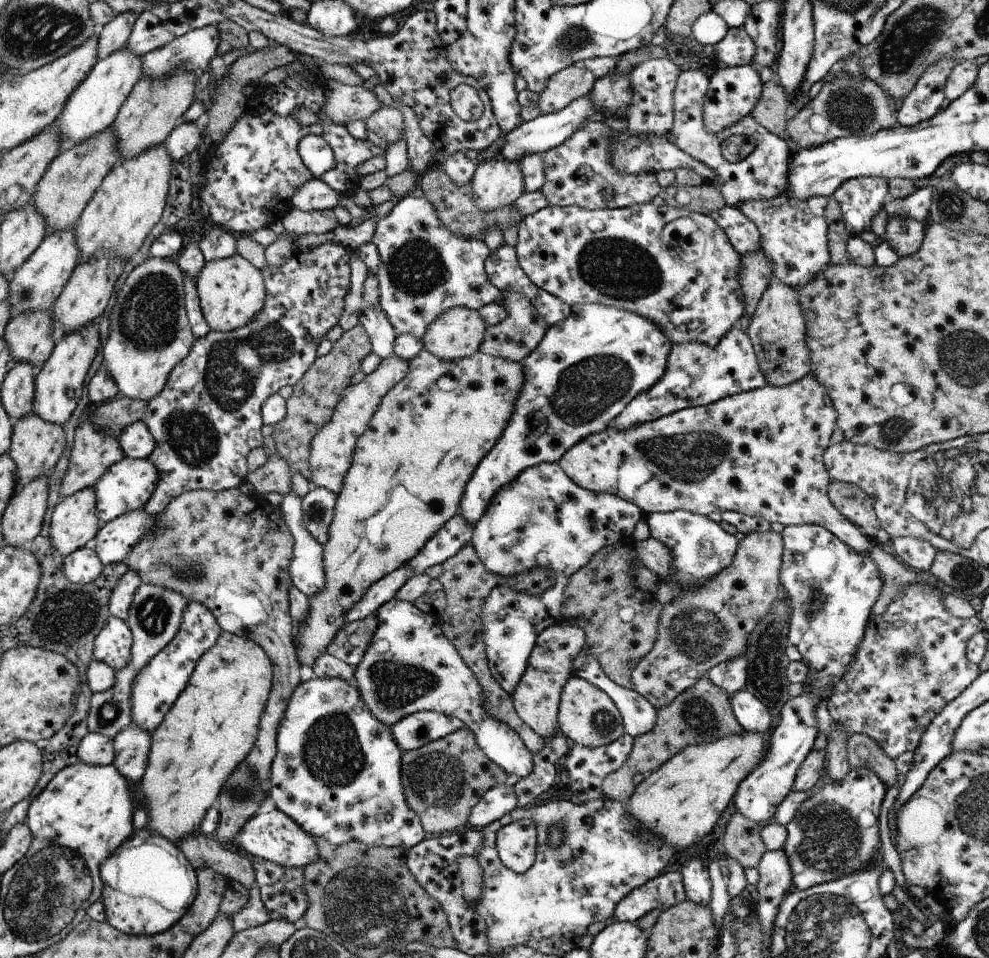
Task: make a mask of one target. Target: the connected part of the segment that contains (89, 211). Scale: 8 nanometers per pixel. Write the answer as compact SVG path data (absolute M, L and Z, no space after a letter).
M165 141L151 146L148 150L129 159L122 159L105 176L104 182L97 188L96 194L89 200L88 206L77 220L75 235L80 249L80 262L89 259L99 250L110 251L113 255L122 255L127 260L148 238L149 232L157 226L164 214L171 186L172 158Z

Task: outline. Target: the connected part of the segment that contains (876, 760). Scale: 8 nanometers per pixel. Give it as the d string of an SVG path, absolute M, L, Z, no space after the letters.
M852 733L846 741L846 753L850 768L872 769L880 780L891 787L899 774L895 759L886 756L882 747L864 733Z

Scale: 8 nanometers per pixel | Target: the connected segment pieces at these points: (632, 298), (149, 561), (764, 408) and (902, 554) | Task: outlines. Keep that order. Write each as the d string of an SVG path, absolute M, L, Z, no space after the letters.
M652 203L633 204L617 209L583 209L579 206L545 207L538 212L523 217L518 227L517 256L521 267L529 275L538 288L545 290L566 301L566 304L596 304L600 303L617 309L627 310L653 322L671 344L700 343L711 347L716 346L721 339L734 327L739 326L740 318L745 312L746 303L741 285L741 254L732 246L726 233L710 216L690 212L687 208L672 207L668 204L655 206Z
M198 489L193 491L186 491L184 494L177 496L164 511L160 513L160 518L156 520L155 526L146 532L146 536L140 540L136 547L133 548L133 552L125 560L130 569L136 571L141 576L142 583L152 583L155 585L164 585L170 587L175 591L181 592L187 601L198 601L205 604L217 618L222 630L235 635L241 635L242 633L247 639L254 641L256 644L261 645L265 652L269 655L269 659L273 663L273 688L272 694L269 696L268 706L265 707L265 712L261 716L260 731L257 736L257 740L254 743L253 750L249 752L248 758L244 762L249 766L261 792L268 796L270 784L269 778L272 774L272 762L277 756L277 732L281 726L281 720L285 716L285 712L289 706L289 700L293 698L294 691L300 684L300 667L296 655L296 648L293 645L293 617L291 616L289 608L289 586L292 585L292 580L289 575L289 564L293 558L293 547L296 545L296 541L293 539L293 533L285 523L284 516L281 514L281 509L272 505L263 495L252 492L249 496L240 492L240 489L233 489L232 491L220 491L214 492L206 489Z
M808 374L786 386L777 387L767 384L765 387L753 391L730 395L709 405L688 407L673 412L658 420L639 424L628 431L616 431L609 426L605 431L587 436L584 440L575 444L570 451L561 456L558 463L579 487L597 493L615 494L622 500L628 500L640 507L645 517L652 514L652 512L674 512L678 509L707 517L711 512L736 511L751 517L767 520L770 524L780 523L784 526L803 525L804 523L820 525L822 528L829 530L834 536L837 536L844 544L852 547L856 552L868 555L873 541L860 528L852 524L845 516L842 516L842 513L832 504L828 496L828 487L832 478L826 470L823 454L826 448L830 446L830 438L832 438L832 432L836 430L836 427L837 412L832 399L828 396L826 388L815 379L815 376Z
M896 537L892 548L896 556L914 570L929 570L938 552L929 542L916 537Z

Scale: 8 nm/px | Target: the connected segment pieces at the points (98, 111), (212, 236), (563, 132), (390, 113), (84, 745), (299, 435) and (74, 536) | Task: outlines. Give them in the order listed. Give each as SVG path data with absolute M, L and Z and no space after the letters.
M128 47L115 50L109 57L103 58L89 72L89 76L69 96L65 108L57 116L54 124L61 132L61 146L71 147L97 135L110 127L116 120L125 100L132 94L137 80L142 77L143 62L141 55L133 53Z
M212 225L200 236L201 251L206 262L231 257L237 253L238 236L228 232L222 227Z
M589 94L570 103L555 113L542 114L534 120L524 122L514 131L510 131L497 158L502 161L519 163L526 155L541 154L561 145L579 127L579 124L599 118L600 112L591 106Z
M382 106L370 119L366 119L366 128L374 131L389 146L405 139L404 115L398 106Z
M88 733L80 741L77 755L90 766L112 765L115 759L113 739L98 733Z
M358 323L354 328L344 331L340 339L333 343L328 354L317 357L316 362L300 382L293 386L293 393L286 399L287 415L275 424L272 438L275 440L276 454L287 462L292 476L301 474L310 484L311 466L309 465L310 445L316 433L332 418L334 409L351 385L350 378L361 370L366 356L373 351L369 333Z
M86 487L67 496L54 507L51 516L51 538L58 552L68 556L82 548L98 532L97 498L94 487Z

